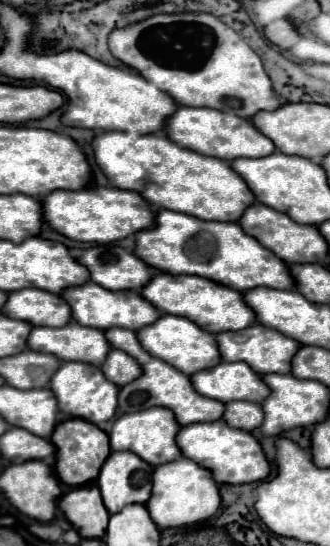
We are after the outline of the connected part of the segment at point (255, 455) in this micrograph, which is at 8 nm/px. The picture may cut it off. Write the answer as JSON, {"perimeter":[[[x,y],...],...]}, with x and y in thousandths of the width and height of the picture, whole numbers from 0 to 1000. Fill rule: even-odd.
{"perimeter":[[[676,767],[645,771],[645,775],[597,775],[597,778],[548,782],[536,797],[536,815],[548,819],[548,830],[567,841],[585,841],[609,855],[633,859],[645,866],[645,877],[670,888],[785,885],[785,881],[815,877],[821,870],[821,852],[785,808],[748,789],[682,778]]]}

